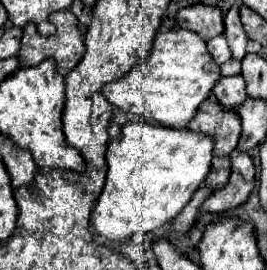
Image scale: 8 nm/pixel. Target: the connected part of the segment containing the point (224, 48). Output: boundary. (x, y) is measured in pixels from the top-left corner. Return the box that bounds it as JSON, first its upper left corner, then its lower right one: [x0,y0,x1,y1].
[208,35,230,65]

